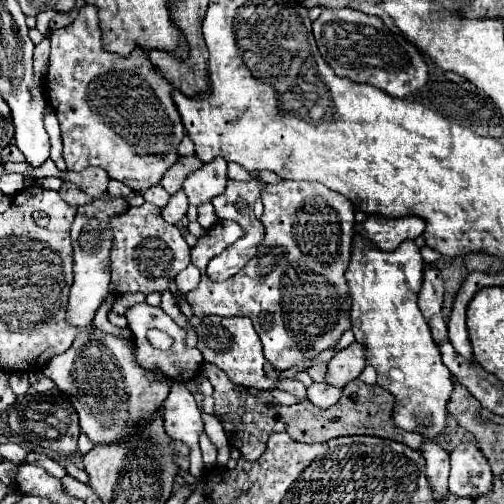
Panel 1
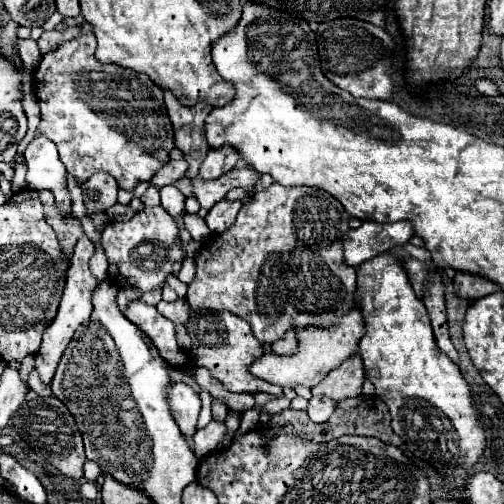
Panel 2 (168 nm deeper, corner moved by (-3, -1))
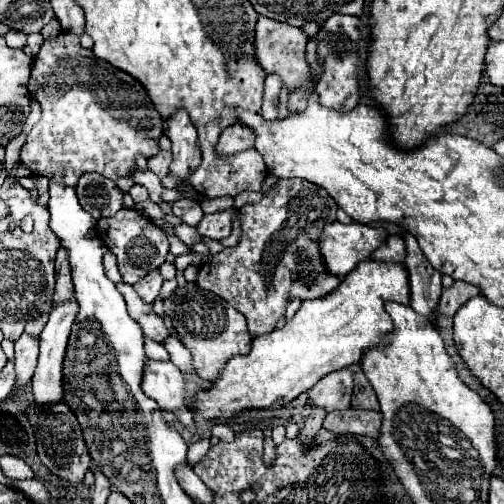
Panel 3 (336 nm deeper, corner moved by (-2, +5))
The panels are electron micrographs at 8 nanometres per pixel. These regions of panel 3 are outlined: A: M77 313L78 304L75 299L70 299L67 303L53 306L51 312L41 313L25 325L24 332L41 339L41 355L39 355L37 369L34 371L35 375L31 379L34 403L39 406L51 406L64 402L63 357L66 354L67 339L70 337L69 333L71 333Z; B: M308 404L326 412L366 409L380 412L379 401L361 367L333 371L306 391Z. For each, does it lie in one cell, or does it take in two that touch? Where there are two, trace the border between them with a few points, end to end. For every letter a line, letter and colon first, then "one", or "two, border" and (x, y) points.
A: two, border (50, 312), (44, 326), (37, 335)
B: two, border (354, 369), (352, 374), (351, 407)

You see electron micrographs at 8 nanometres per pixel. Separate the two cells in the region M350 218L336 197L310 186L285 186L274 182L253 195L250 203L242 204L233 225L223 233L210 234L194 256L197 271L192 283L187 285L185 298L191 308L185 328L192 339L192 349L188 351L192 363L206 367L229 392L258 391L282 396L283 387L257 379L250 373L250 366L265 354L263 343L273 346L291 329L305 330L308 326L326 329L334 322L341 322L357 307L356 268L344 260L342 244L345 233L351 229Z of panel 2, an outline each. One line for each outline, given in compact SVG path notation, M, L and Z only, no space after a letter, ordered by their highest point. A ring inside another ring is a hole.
M272 183L267 189L258 191L252 196L250 203L242 204L240 212L236 217L233 225L226 229L223 233L210 234L204 242L201 242L198 254L194 256L196 264L196 275L192 283L187 285L188 293L186 294L185 301L187 301L191 310L213 310L213 311L230 311L234 315L239 315L241 319L248 321L254 337L260 340L260 343L266 345L275 344L287 336L289 330L294 331L305 330L305 327L315 326L321 329L326 329L333 326L334 322L341 322L345 315L350 314L350 311L357 307L357 289L356 289L356 268L352 267L344 260L344 247L342 239L345 238L345 233L350 231L349 222L351 215L348 214L344 205L330 193L310 186L285 186L279 183Z
M191 310L190 319L185 323L188 335L192 339L192 349L188 351L192 363L198 367L206 367L223 387L233 393L264 392L272 396L282 396L283 387L257 379L250 373L250 366L265 354L263 343L254 337L248 321L241 319L230 311Z

